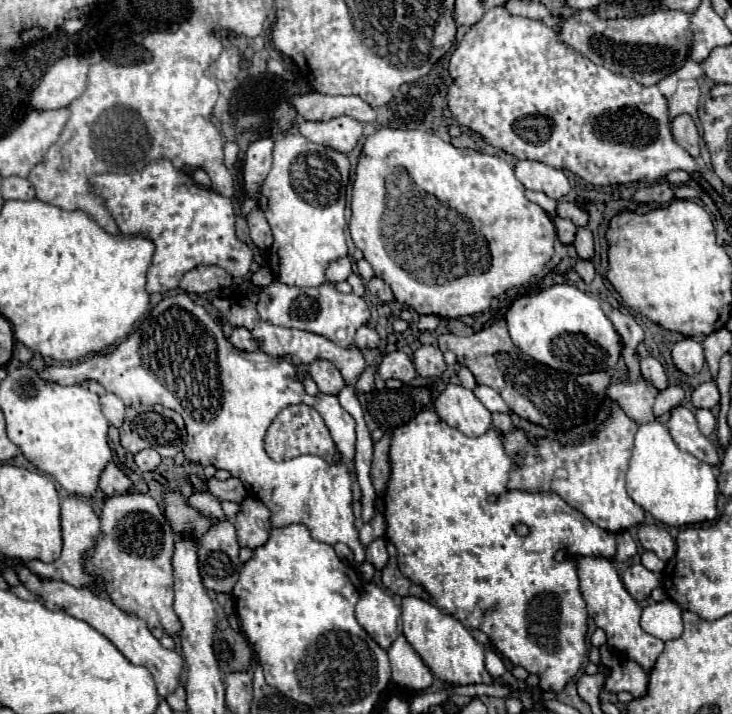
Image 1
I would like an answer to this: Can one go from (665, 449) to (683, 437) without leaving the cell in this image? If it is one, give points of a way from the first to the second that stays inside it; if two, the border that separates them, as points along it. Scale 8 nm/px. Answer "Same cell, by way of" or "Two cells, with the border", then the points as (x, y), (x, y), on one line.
Two cells, with the border (665, 423), (673, 442), (682, 451), (687, 451), (700, 461), (716, 467)

